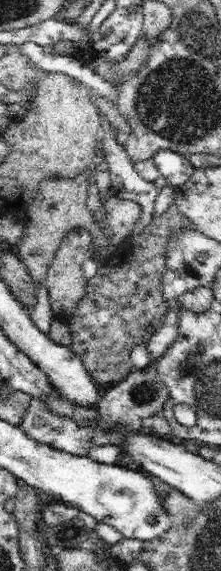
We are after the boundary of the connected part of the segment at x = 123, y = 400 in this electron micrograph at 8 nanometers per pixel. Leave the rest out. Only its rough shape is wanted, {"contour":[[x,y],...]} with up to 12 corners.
{"contour":[[156,362],[129,372],[78,424],[31,398],[19,426],[56,450],[86,456],[118,445],[160,413],[169,390]]}

